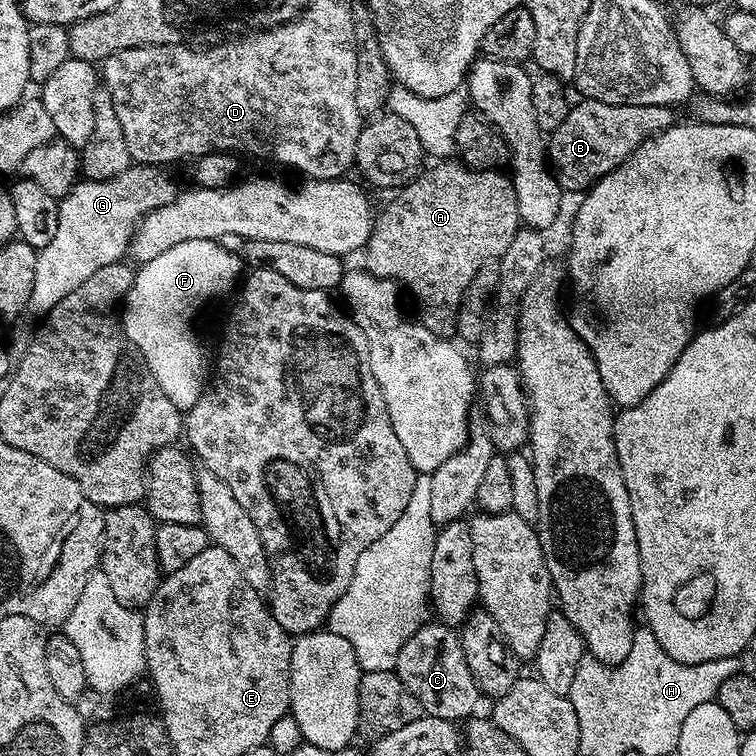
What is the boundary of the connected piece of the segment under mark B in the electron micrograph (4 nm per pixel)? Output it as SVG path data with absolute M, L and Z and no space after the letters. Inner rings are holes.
M581 99L573 103L566 119L562 121L562 126L555 128L547 137L548 163L565 193L587 193L593 184L597 184L603 176L610 174L619 164L632 157L632 152L638 150L640 140L648 140L651 136L665 132L678 120L678 116L672 113L675 111L662 104L639 109L638 115L632 110L625 111L628 112L624 116L625 140L616 144L616 124L612 121L612 112L614 108L611 104L601 100Z

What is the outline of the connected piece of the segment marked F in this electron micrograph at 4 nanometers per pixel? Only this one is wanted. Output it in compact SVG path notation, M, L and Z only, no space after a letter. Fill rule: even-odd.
M191 240L170 246L170 250L139 265L135 271L136 281L130 286L122 308L122 327L150 374L154 374L158 386L162 386L166 398L178 409L190 409L198 402L210 376L210 360L204 357L204 348L196 333L196 315L207 300L223 292L231 293L237 287L242 276L240 268L241 257L220 242Z

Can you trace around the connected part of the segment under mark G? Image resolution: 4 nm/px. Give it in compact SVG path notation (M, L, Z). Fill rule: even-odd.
M133 163L132 167L122 170L122 174L109 180L81 179L66 195L59 197L58 230L54 238L36 254L32 300L48 300L49 305L57 304L66 298L66 294L70 294L70 290L78 290L78 286L82 286L90 274L102 270L102 266L123 261L128 244L132 241L132 233L144 215L155 208L166 206L178 195L175 182L164 172L167 171L160 166Z

